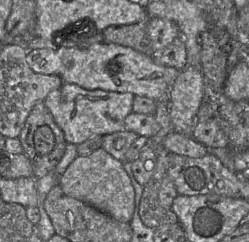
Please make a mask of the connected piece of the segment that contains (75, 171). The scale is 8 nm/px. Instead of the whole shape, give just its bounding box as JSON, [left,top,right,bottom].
[59,148,135,223]

